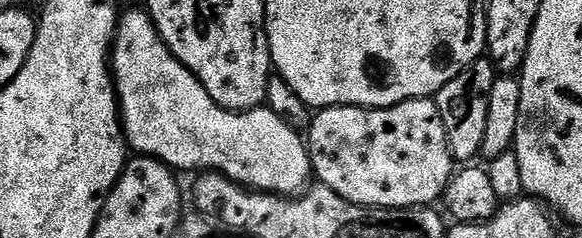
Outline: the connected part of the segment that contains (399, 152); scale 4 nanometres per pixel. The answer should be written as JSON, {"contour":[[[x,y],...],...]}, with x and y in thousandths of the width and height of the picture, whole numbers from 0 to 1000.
{"contour":[[[741,412],[698,420],[674,454],[557,454],[540,475],[534,534],[524,571],[524,601],[534,647],[534,702],[546,769],[557,773],[586,832],[629,874],[730,874],[746,861],[749,849],[759,845],[761,815],[768,803],[777,735],[785,706],[785,676],[771,630],[771,580],[765,563],[765,513],[758,496],[758,462]]]}

